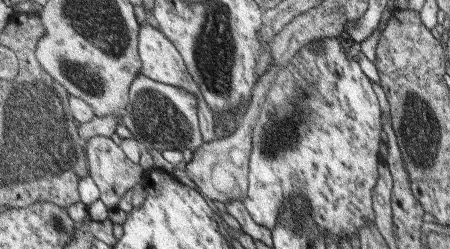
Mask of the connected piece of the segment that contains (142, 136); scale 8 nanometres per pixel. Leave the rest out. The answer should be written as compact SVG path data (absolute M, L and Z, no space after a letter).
M139 73L128 85L127 104L121 111L120 123L146 150L181 152L189 149L193 152L204 142L198 131L196 114L196 100L191 93L150 80Z

